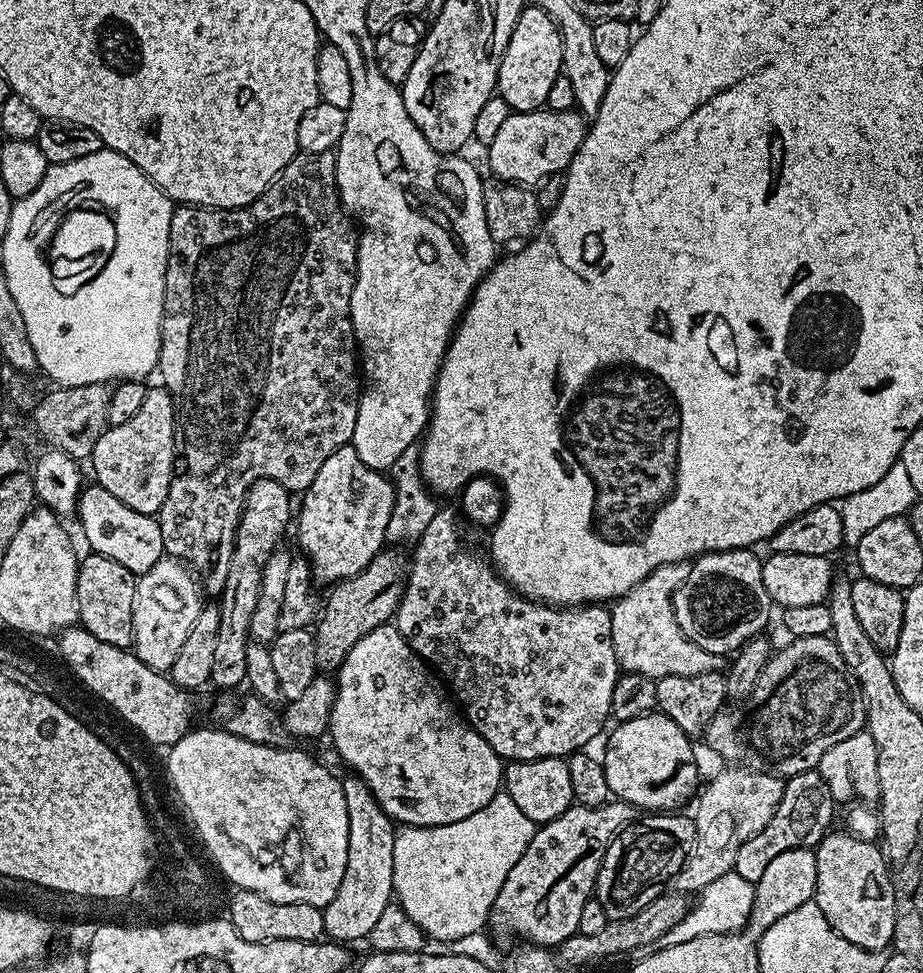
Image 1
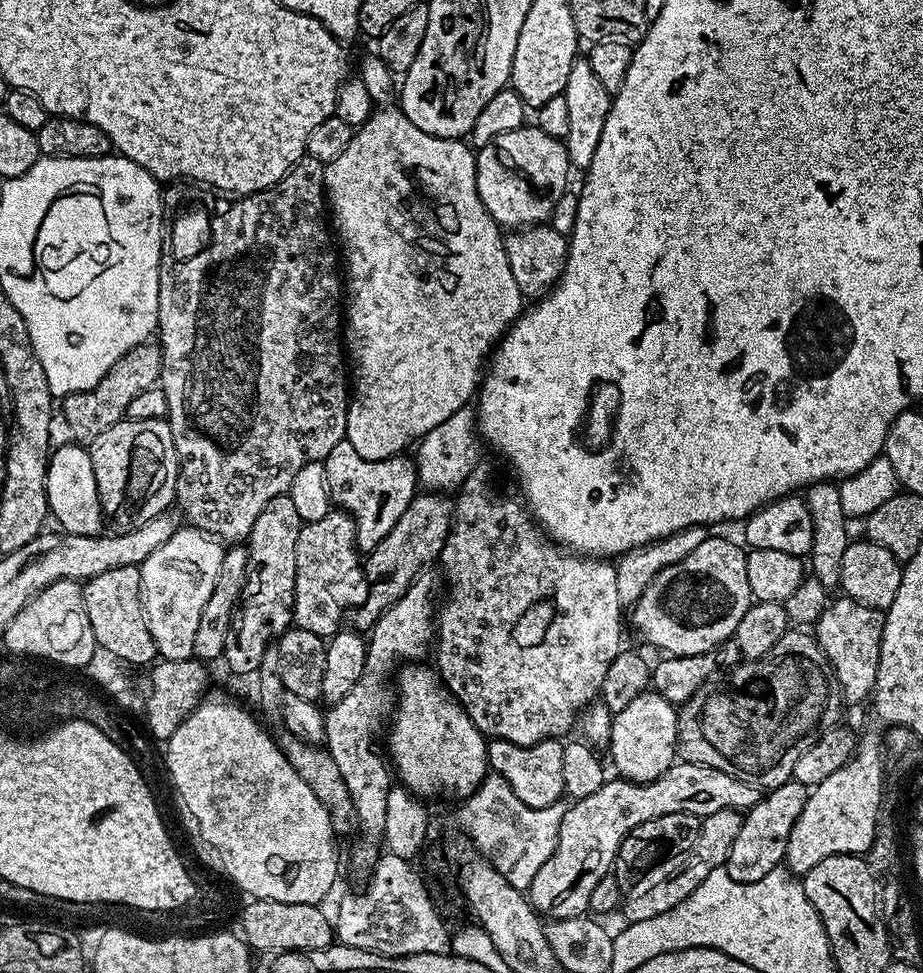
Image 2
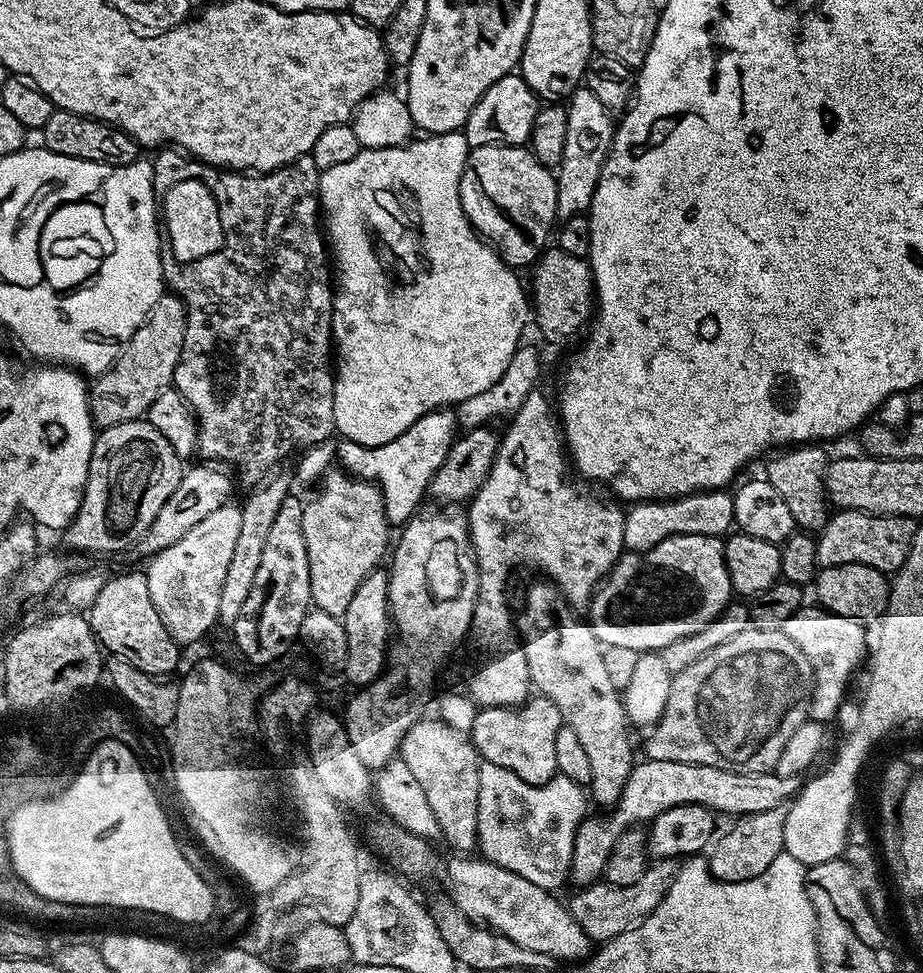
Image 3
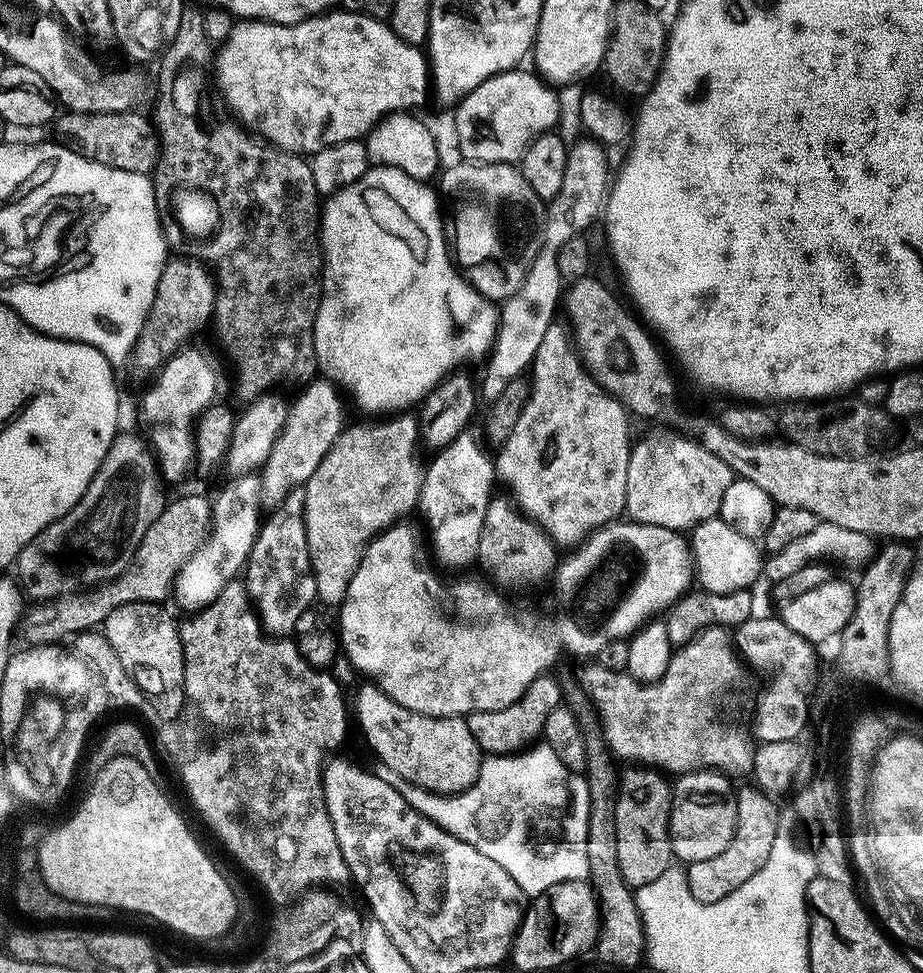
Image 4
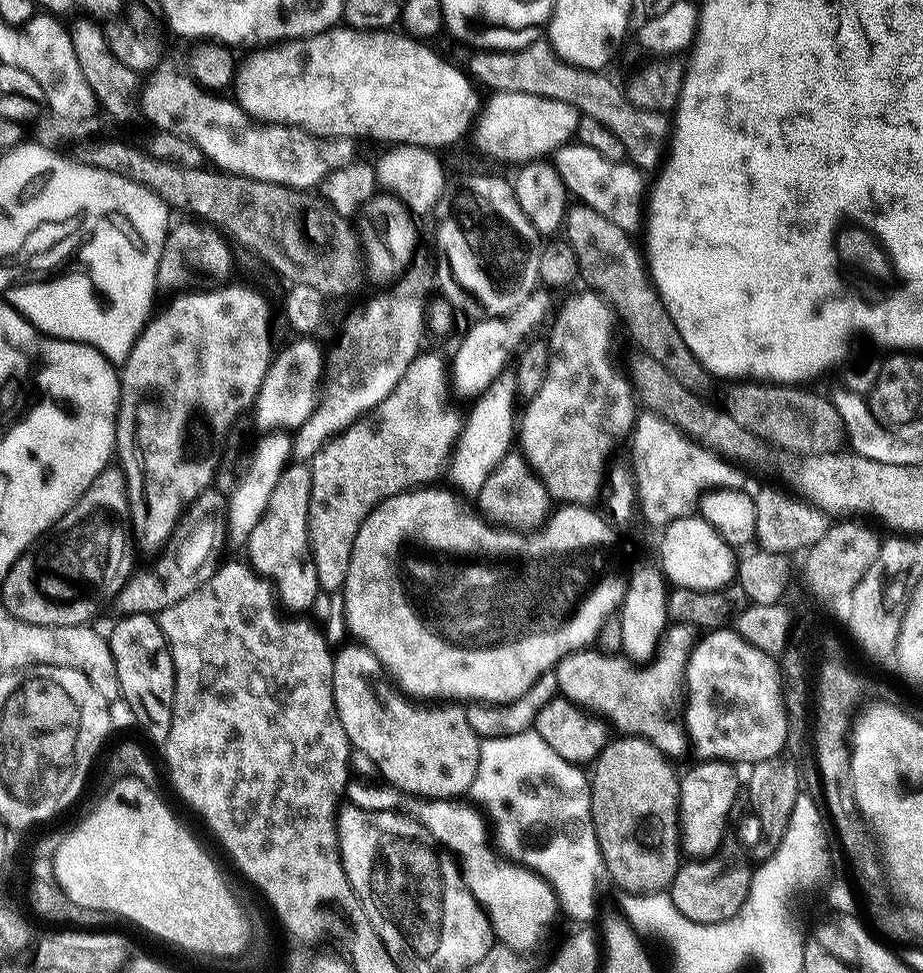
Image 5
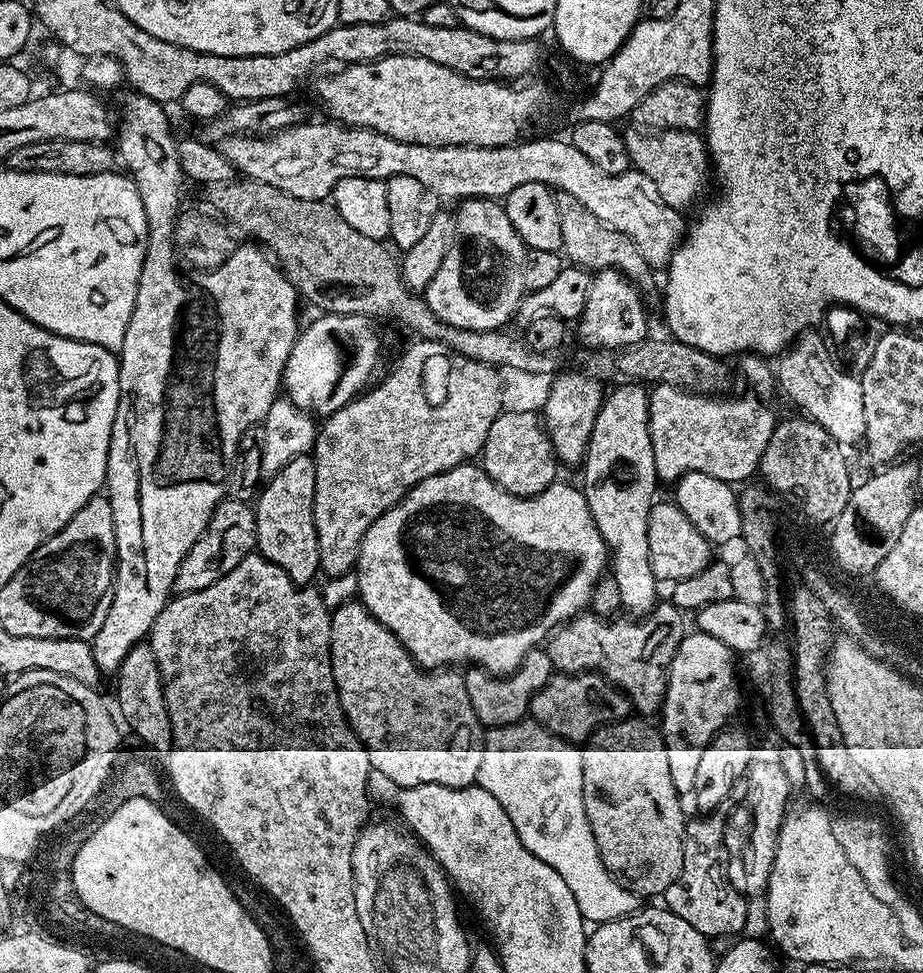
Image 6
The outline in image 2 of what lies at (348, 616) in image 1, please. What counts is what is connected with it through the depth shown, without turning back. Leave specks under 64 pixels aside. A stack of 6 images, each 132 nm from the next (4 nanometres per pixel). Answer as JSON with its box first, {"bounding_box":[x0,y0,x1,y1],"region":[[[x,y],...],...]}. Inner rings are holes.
{"bounding_box":[351,491,454,633],"region":[[[421,491],[406,506],[402,518],[394,522],[394,530],[374,546],[374,550],[367,553],[363,561],[364,576],[368,579],[368,597],[364,604],[351,609],[351,627],[355,631],[367,633],[378,622],[381,614],[391,604],[398,602],[402,594],[413,584],[417,576],[425,571],[432,563],[435,565],[440,559],[440,551],[444,549],[446,538],[452,532],[452,517],[454,515],[454,504],[448,496],[439,491]]]}

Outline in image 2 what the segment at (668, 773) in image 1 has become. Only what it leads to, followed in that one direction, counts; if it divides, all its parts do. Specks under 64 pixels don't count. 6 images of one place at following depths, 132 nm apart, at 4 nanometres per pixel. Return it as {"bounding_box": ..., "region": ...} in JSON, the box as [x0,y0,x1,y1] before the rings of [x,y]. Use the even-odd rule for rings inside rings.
{"bounding_box":[606,690,677,784],"region":[[[649,690],[638,694],[626,710],[613,715],[606,752],[612,755],[612,764],[623,779],[645,784],[664,774],[671,764],[677,763],[676,713],[677,709],[666,702],[666,698]]]}

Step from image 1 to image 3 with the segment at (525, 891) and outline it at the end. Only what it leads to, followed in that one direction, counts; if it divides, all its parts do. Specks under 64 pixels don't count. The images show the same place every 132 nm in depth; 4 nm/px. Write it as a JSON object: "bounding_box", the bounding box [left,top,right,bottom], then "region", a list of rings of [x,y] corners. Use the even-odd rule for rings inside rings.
{"bounding_box":[570,759,802,886],"region":[[[641,759],[633,767],[630,778],[620,795],[620,801],[611,809],[609,816],[585,815],[576,827],[574,854],[570,869],[571,883],[587,886],[603,877],[604,867],[614,850],[614,842],[633,826],[644,826],[656,819],[658,814],[673,806],[701,804],[713,813],[725,812],[731,818],[762,814],[762,810],[774,810],[774,806],[788,804],[802,787],[800,776],[777,776],[775,771],[762,774],[742,774],[730,770],[718,770],[718,766],[698,766],[686,762],[658,762]]]}

